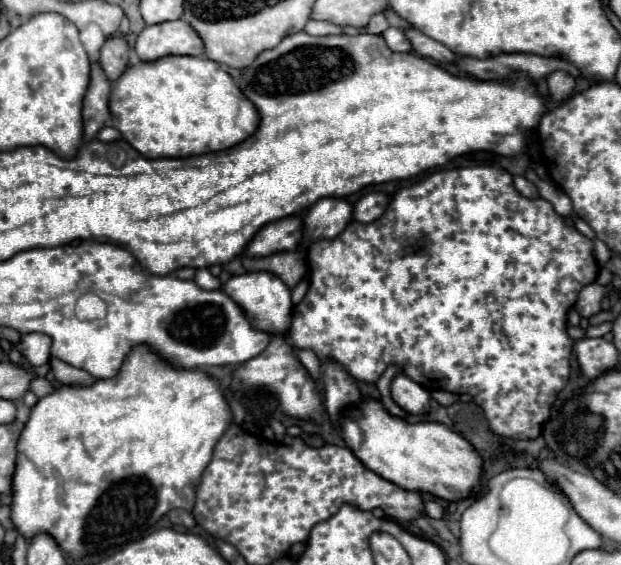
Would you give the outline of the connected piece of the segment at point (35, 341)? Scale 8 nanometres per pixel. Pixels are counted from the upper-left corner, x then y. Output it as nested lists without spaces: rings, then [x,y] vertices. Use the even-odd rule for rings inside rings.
[[[24,334],[16,348],[32,366],[42,366],[50,362],[50,346],[52,338],[48,338],[46,334]]]

